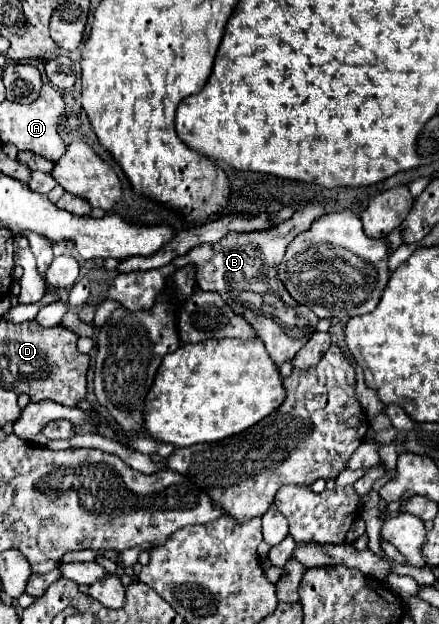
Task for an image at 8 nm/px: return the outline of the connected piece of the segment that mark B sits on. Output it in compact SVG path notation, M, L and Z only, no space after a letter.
M306 205L304 208L297 209L292 219L282 221L274 229L260 231L260 233L244 233L244 235L232 233L226 235L216 245L204 243L172 261L174 267L184 267L186 263L194 265L200 289L220 291L222 299L238 315L244 315L248 323L252 323L276 367L294 359L298 349L304 347L304 343L312 337L318 323L318 317L308 307L298 305L288 295L288 291L284 289L284 285L276 275L278 263L284 257L290 239L294 239L296 233L308 230L312 223L324 214L325 210L322 206Z

